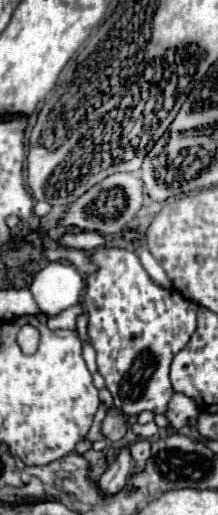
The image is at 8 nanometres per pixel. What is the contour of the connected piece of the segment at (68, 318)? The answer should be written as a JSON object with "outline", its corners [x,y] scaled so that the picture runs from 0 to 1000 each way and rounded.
{"outline":[[[358,588],[339,596],[312,596],[303,604],[266,608],[266,612],[239,612],[239,616],[211,616],[211,631],[229,639],[321,639],[321,643],[349,643],[349,619],[385,608],[385,596]]]}

